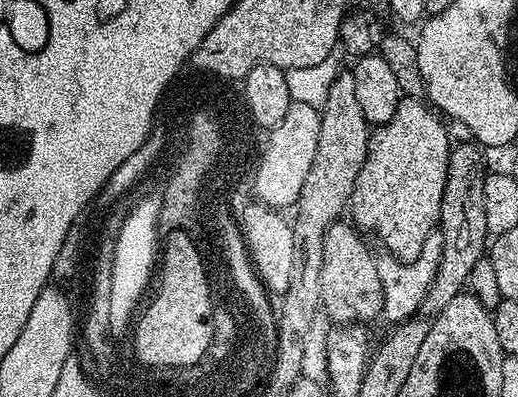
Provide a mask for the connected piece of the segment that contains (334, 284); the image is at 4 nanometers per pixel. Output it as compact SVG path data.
M352 223L330 225L323 238L323 264L320 275L321 308L337 326L365 326L384 310L383 285L376 270L377 256L364 244L362 233Z

